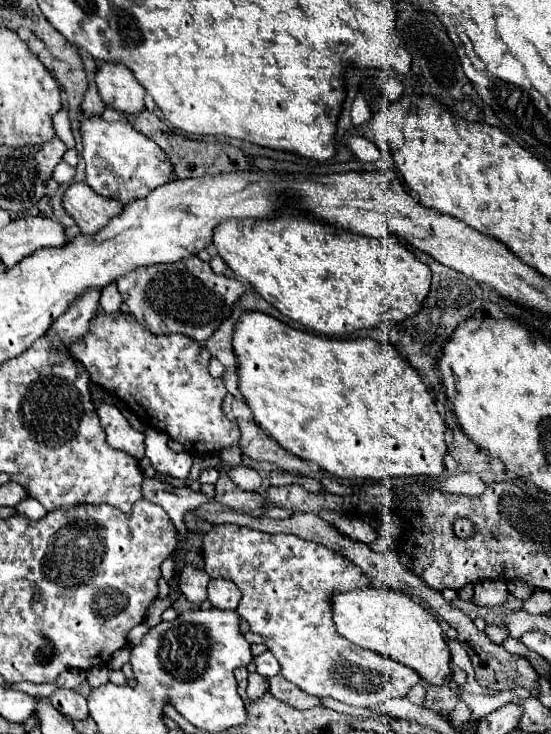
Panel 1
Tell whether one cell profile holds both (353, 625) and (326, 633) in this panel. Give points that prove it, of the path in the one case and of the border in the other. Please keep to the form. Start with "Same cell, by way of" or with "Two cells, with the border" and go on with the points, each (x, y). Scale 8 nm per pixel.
Two cells, with the border (365, 588), (333, 593), (329, 599), (332, 620), (334, 621), (337, 633), (343, 639), (349, 640), (360, 648), (381, 654)

